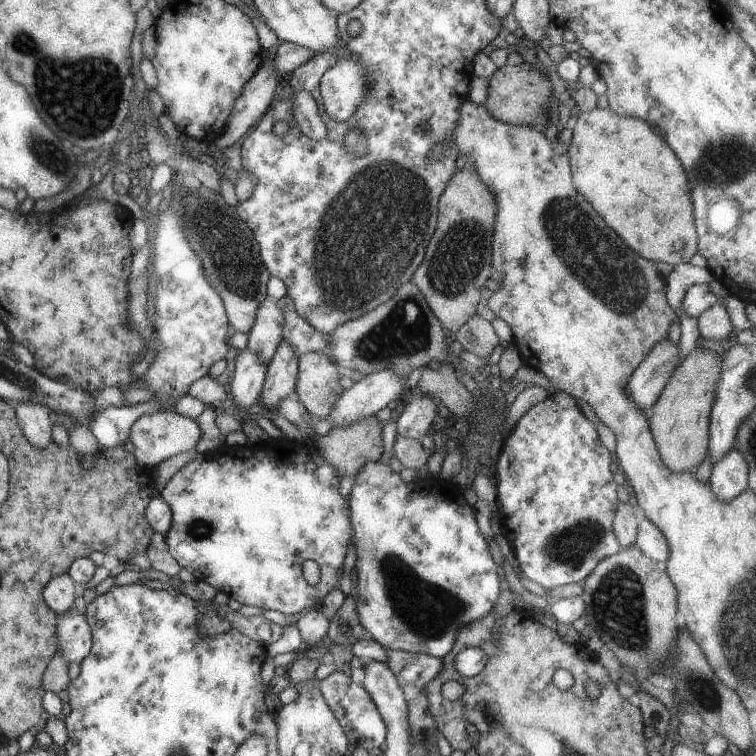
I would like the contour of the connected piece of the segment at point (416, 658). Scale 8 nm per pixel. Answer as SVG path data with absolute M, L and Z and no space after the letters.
M383 648L387 654L386 664L398 679L400 686L413 684L418 688L424 686L436 678L442 670L442 659L430 656L430 654L414 654L402 652L402 650L388 650Z

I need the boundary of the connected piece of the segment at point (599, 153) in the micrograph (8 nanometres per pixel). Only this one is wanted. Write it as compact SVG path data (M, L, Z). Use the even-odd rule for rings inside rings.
M610 108L580 113L569 147L569 163L576 192L580 192L610 228L640 256L654 262L677 265L688 263L697 253L698 234L695 225L692 194L682 162L648 122L625 117Z

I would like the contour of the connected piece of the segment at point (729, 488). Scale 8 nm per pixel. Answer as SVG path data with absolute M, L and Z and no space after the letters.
M730 448L718 462L713 464L710 488L720 502L730 502L748 486L748 462L738 448Z

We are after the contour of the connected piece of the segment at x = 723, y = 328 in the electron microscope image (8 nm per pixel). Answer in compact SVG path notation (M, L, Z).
M724 303L710 306L708 310L700 314L698 320L701 342L703 340L722 340L733 336L735 332Z

